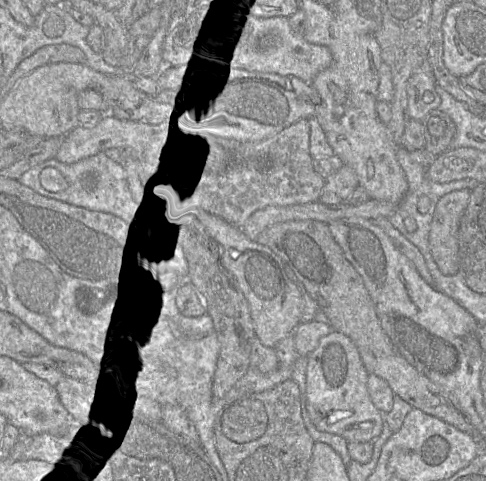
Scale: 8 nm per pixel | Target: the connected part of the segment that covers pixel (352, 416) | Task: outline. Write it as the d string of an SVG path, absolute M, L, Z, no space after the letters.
M333 330L307 355L305 406L314 426L349 442L372 442L383 429L384 414L370 399L368 372L353 341Z

